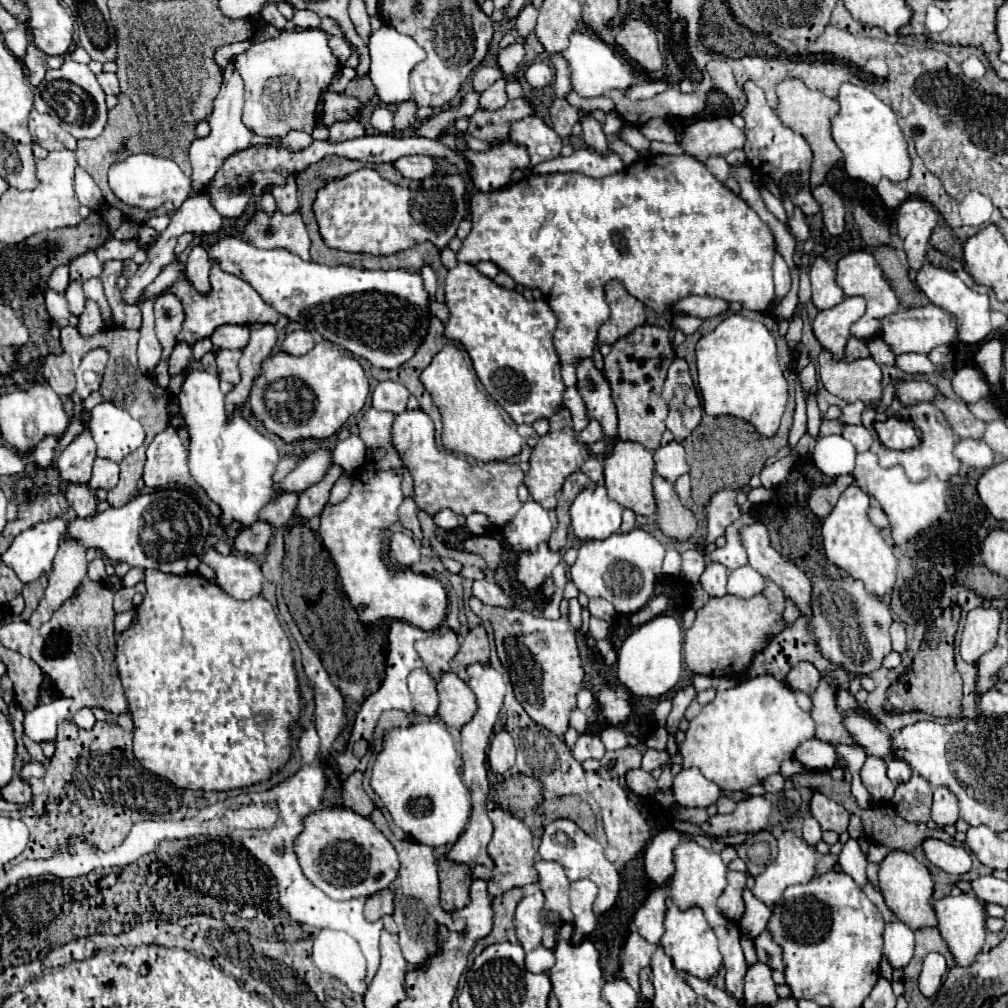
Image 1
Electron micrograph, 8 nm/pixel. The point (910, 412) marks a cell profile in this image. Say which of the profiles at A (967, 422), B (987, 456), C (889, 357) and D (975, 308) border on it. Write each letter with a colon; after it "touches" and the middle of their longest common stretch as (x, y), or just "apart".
A: touches (945, 419)
B: touches (956, 455)
C: apart
D: apart

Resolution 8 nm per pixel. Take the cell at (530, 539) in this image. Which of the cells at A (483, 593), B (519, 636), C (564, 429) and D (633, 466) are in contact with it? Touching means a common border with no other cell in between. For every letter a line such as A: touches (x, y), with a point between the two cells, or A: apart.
A: apart
B: apart
C: touches (541, 505)
D: apart

